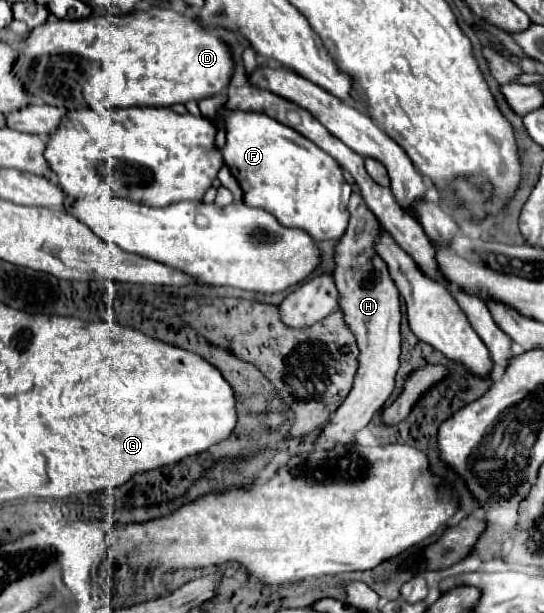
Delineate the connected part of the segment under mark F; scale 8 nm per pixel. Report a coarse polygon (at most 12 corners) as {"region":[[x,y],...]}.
{"region":[[228,112],[244,204],[316,242],[348,228],[340,164],[260,112]]}

